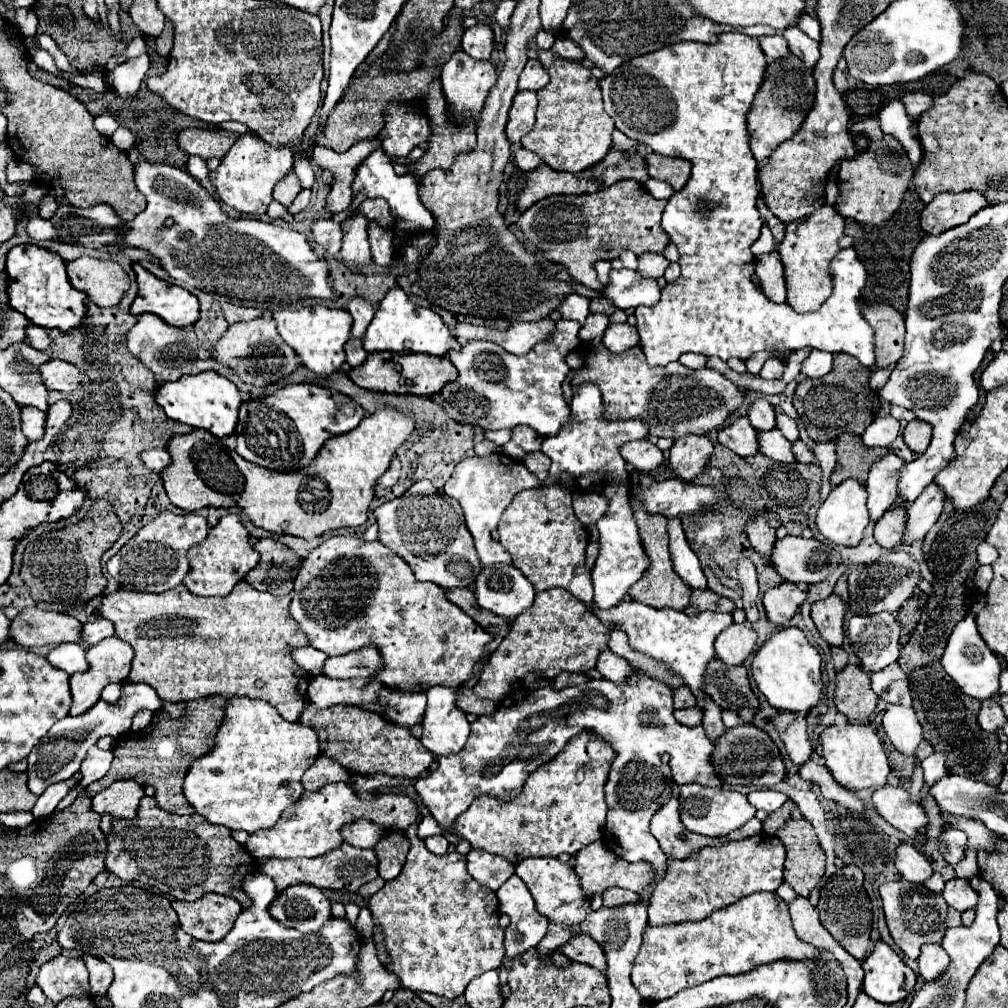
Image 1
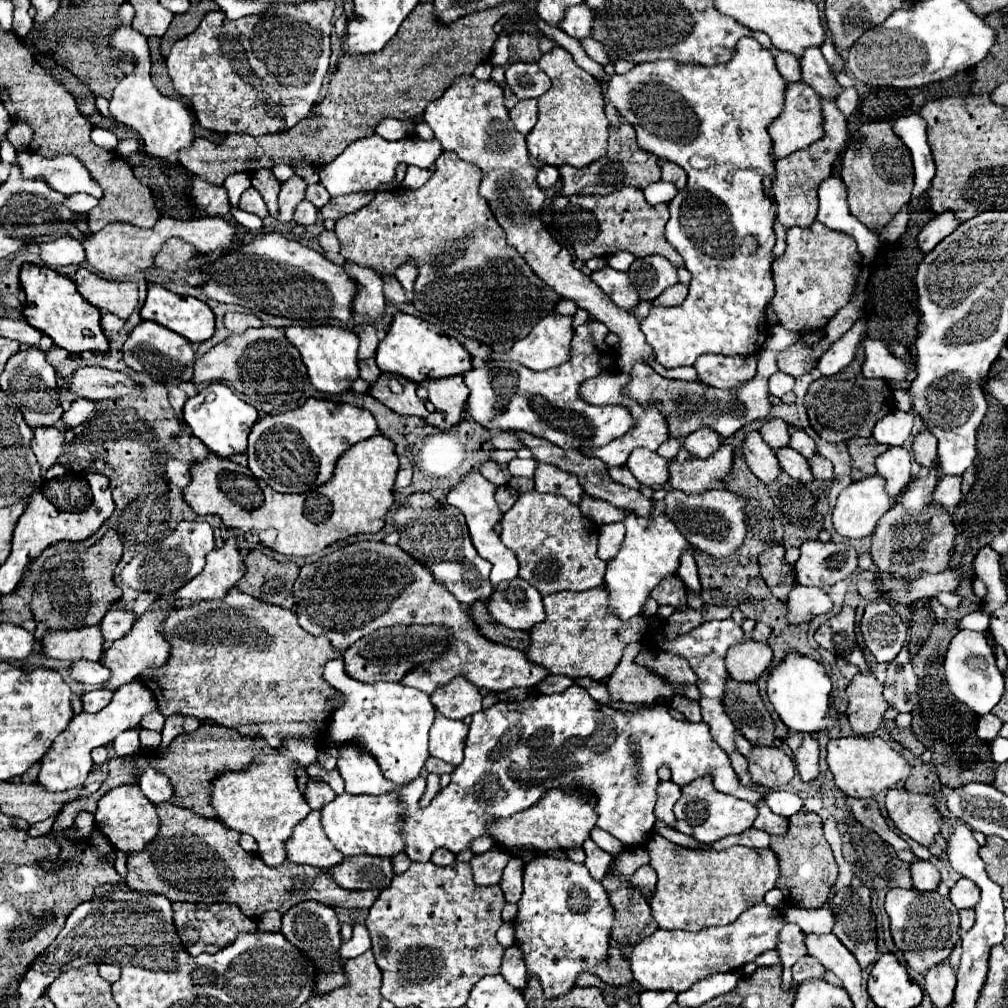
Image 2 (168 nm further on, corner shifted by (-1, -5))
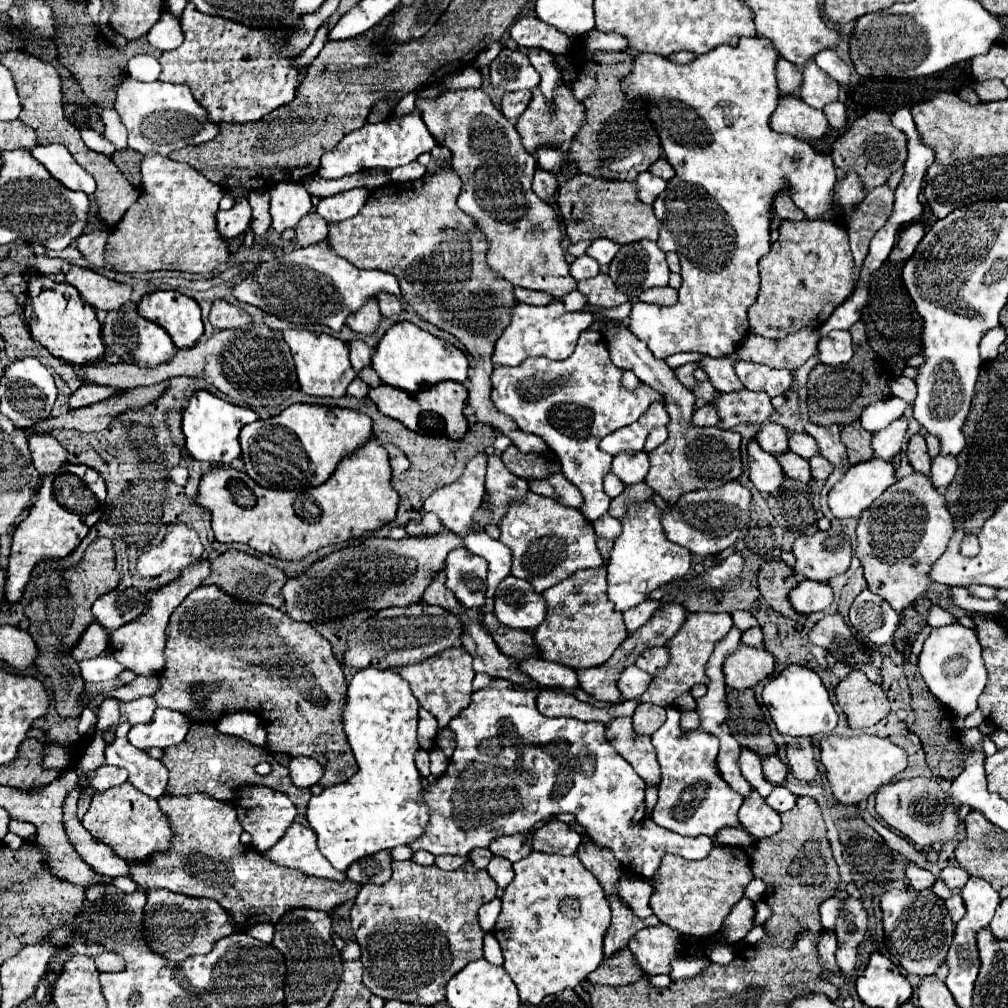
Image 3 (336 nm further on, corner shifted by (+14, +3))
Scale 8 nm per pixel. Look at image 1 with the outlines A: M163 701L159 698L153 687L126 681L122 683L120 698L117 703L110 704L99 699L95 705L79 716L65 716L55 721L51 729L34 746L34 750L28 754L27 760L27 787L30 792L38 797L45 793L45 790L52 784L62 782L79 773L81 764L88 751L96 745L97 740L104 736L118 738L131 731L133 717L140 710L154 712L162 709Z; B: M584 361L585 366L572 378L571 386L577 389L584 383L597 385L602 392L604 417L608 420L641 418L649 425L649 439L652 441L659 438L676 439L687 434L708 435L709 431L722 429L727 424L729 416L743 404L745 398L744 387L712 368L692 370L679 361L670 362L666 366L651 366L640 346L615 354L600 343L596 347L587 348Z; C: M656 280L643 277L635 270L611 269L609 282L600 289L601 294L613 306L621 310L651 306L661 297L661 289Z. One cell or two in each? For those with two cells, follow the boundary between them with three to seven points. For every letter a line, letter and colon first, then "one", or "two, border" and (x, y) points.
A: one
B: one
C: one

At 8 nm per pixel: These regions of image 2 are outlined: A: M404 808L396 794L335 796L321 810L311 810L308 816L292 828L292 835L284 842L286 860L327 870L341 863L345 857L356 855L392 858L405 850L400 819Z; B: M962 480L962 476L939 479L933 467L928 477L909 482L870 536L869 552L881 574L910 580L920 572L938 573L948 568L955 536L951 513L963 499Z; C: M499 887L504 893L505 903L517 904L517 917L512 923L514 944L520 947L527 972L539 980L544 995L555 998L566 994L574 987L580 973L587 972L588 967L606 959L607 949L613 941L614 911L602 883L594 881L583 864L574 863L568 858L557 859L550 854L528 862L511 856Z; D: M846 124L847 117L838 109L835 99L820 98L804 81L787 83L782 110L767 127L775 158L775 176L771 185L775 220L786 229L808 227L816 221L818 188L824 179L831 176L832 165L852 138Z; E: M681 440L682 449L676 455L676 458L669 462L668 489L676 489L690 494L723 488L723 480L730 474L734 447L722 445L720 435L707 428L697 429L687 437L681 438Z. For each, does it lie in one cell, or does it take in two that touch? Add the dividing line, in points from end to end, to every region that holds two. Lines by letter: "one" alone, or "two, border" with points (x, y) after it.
A: two, border (321, 810), (320, 820), (325, 834), (345, 856)
B: two, border (939, 479), (931, 492), (931, 502), (950, 514)
C: two, border (525, 862), (522, 872), (522, 892), (517, 903)
D: two, border (821, 98), (819, 102), (822, 135), (808, 146), (793, 150), (789, 154), (775, 160)
E: two, border (722, 445), (706, 458), (697, 458), (682, 449)

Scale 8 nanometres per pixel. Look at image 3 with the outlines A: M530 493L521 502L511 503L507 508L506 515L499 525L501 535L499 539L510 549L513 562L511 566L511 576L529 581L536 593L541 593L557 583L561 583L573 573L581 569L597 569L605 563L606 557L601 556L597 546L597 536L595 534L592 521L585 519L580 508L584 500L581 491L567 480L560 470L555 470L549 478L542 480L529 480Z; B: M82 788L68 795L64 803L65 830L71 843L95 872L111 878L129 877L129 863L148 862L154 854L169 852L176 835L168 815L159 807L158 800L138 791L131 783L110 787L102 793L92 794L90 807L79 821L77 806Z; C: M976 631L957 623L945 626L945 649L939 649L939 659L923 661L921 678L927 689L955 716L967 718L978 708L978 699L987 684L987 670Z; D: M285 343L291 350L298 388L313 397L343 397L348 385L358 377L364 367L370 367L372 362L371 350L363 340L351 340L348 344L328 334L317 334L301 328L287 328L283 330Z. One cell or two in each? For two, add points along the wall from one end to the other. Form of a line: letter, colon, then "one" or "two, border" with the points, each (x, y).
A: two, border (530, 492), (548, 496), (566, 506), (579, 509)
B: two, border (82, 821), (81, 823), (84, 828), (97, 841), (107, 845), (114, 854), (128, 863)
C: one
D: two, border (348, 344), (350, 365), (358, 373)

